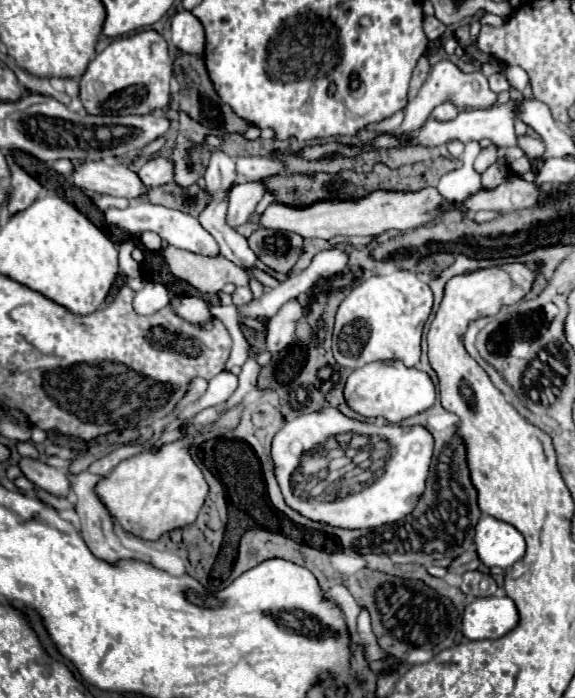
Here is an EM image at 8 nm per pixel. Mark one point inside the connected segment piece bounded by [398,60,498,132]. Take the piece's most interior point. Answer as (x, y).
(445, 82)

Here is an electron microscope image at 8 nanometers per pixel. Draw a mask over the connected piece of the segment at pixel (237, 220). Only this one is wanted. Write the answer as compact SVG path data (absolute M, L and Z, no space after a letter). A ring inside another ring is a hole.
M246 180L236 184L230 190L230 206L228 206L228 224L232 228L248 222L248 216L254 212L256 204L262 200L266 194L268 186L264 180Z

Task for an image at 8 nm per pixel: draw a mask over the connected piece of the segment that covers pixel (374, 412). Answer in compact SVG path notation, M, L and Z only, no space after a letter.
M400 360L370 362L348 376L344 400L354 412L366 418L386 418L388 422L396 424L428 410L436 400L436 390L426 372L418 368L406 368Z

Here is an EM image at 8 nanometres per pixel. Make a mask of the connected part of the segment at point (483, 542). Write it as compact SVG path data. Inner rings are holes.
M484 514L476 524L474 546L484 566L500 566L504 570L520 560L526 550L522 534L512 524L496 520L488 514Z

